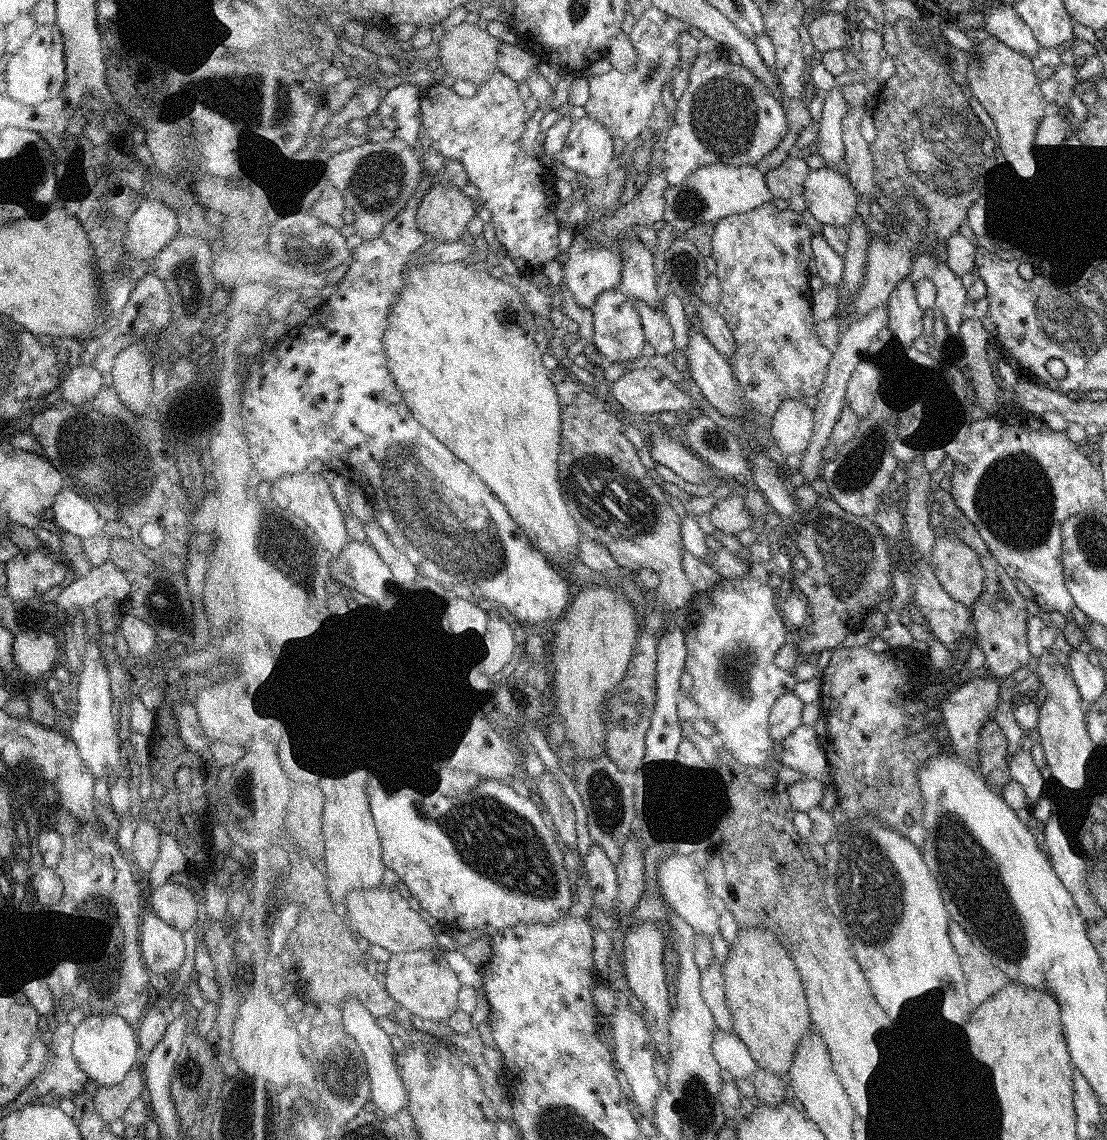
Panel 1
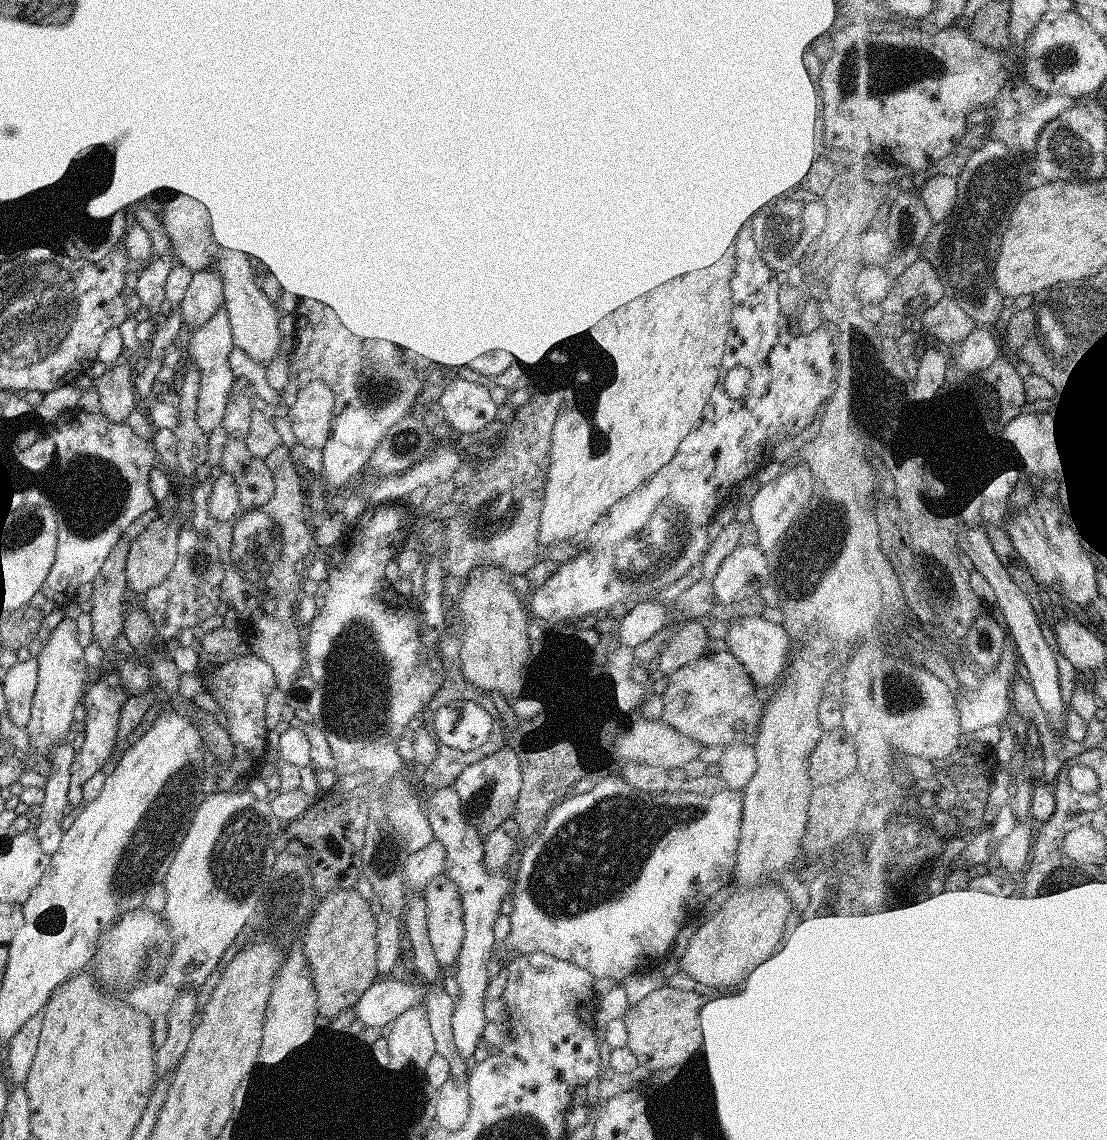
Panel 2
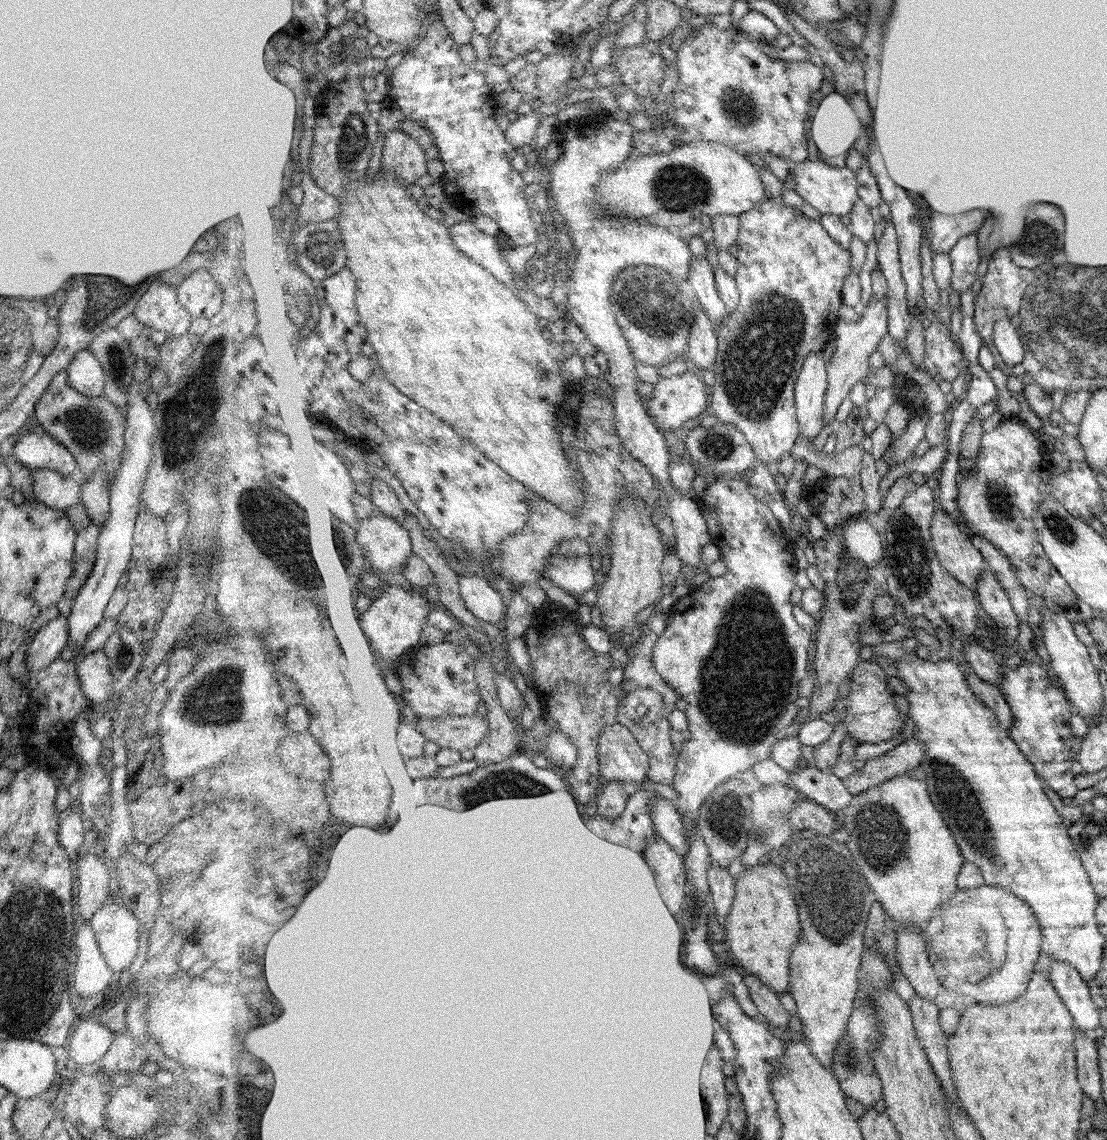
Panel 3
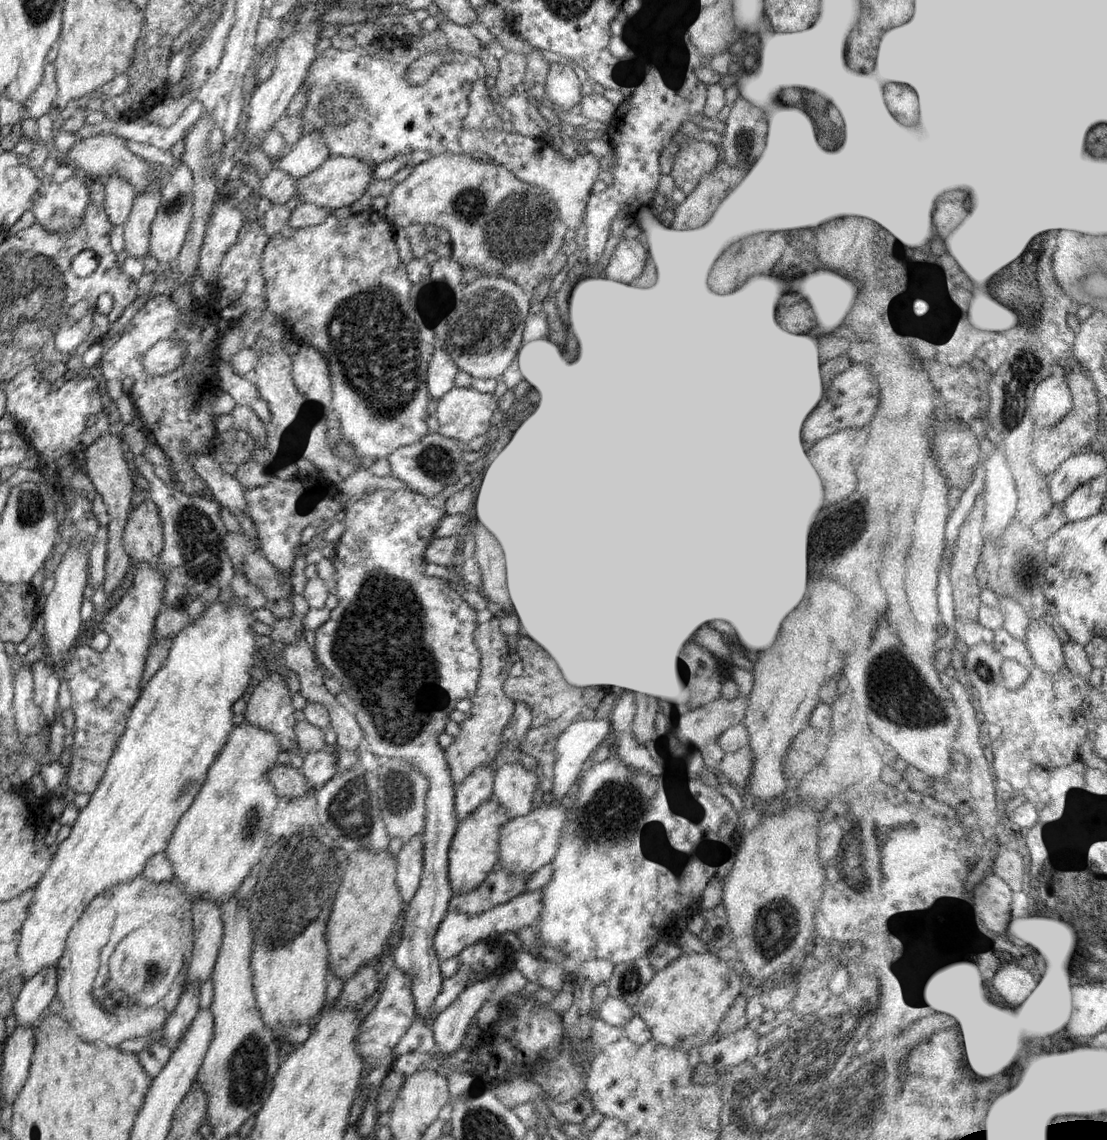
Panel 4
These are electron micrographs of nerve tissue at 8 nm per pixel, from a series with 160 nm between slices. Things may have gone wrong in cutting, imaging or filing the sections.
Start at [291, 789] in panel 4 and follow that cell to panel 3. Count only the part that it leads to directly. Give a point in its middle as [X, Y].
[906, 755]

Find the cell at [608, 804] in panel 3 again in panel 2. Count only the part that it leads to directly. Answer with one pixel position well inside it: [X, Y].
[499, 848]

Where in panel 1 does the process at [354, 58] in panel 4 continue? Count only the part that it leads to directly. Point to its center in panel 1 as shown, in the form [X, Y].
[723, 114]

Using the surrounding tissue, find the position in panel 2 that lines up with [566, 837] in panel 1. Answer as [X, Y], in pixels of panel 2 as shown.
[524, 847]

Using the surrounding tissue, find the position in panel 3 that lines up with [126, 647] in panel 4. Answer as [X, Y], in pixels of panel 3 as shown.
[1009, 664]

